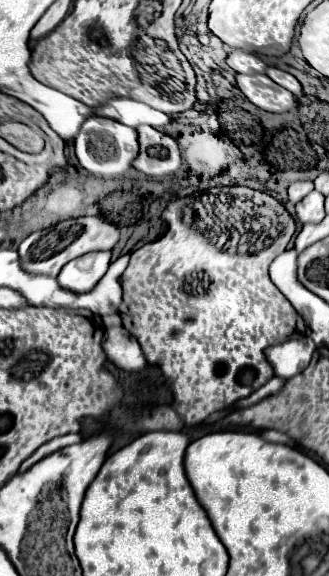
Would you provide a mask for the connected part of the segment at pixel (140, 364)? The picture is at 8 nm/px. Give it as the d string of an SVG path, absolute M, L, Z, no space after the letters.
M106 328L102 348L108 360L124 372L142 372L146 368L146 358L140 344L124 328Z

